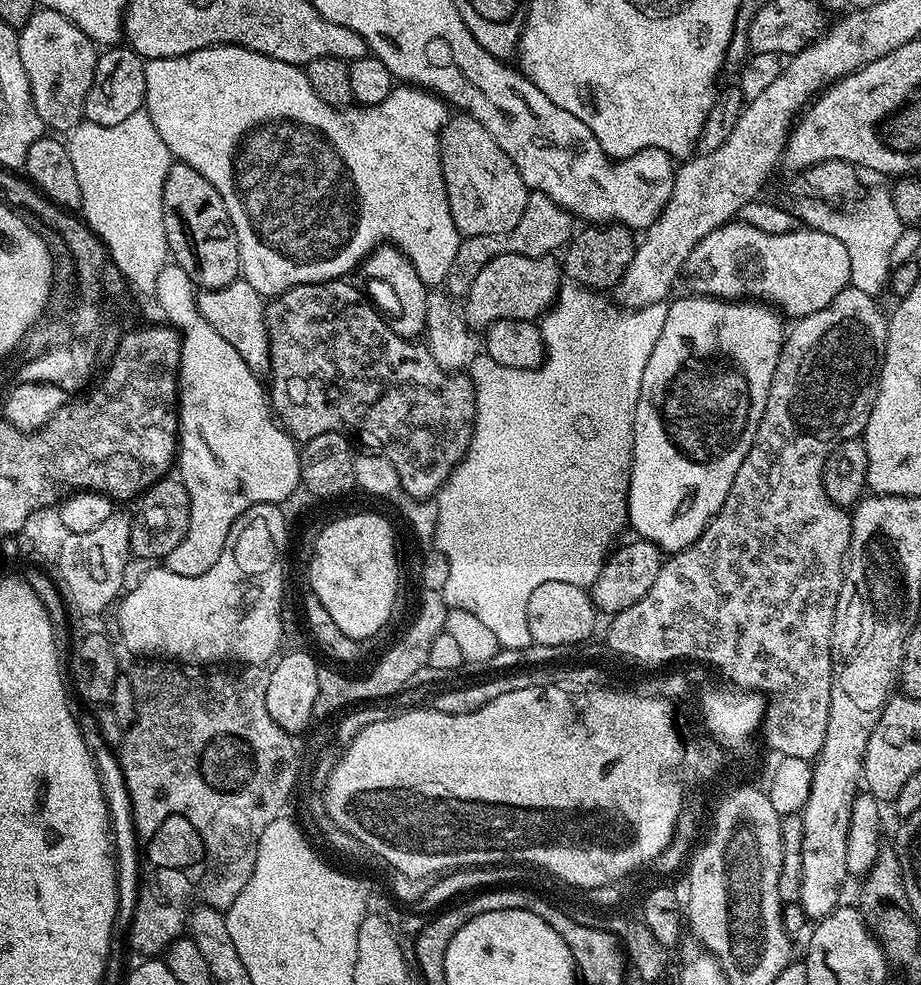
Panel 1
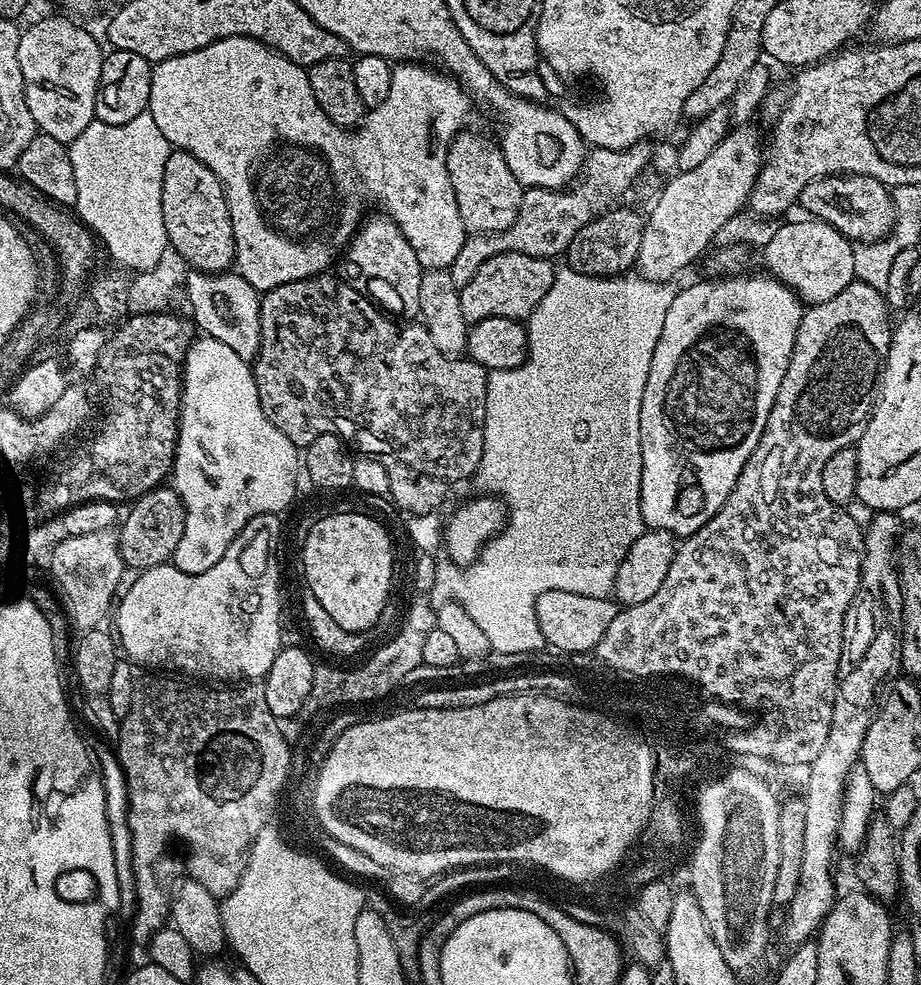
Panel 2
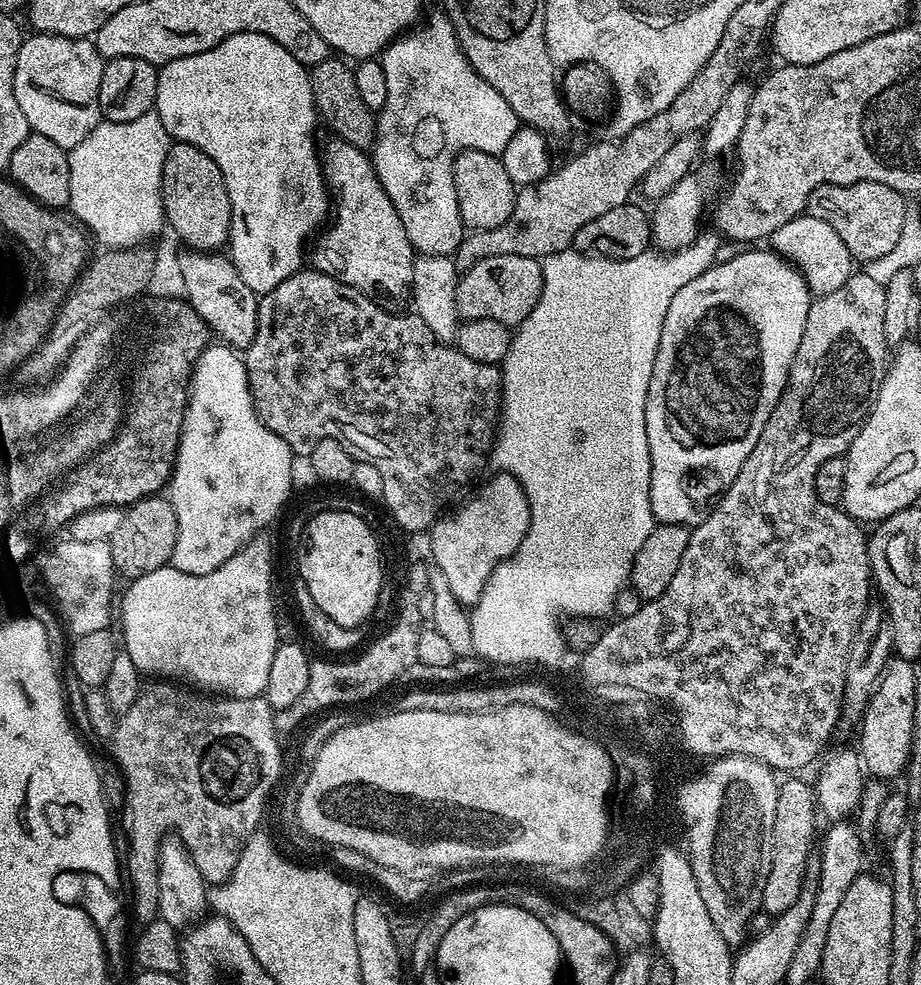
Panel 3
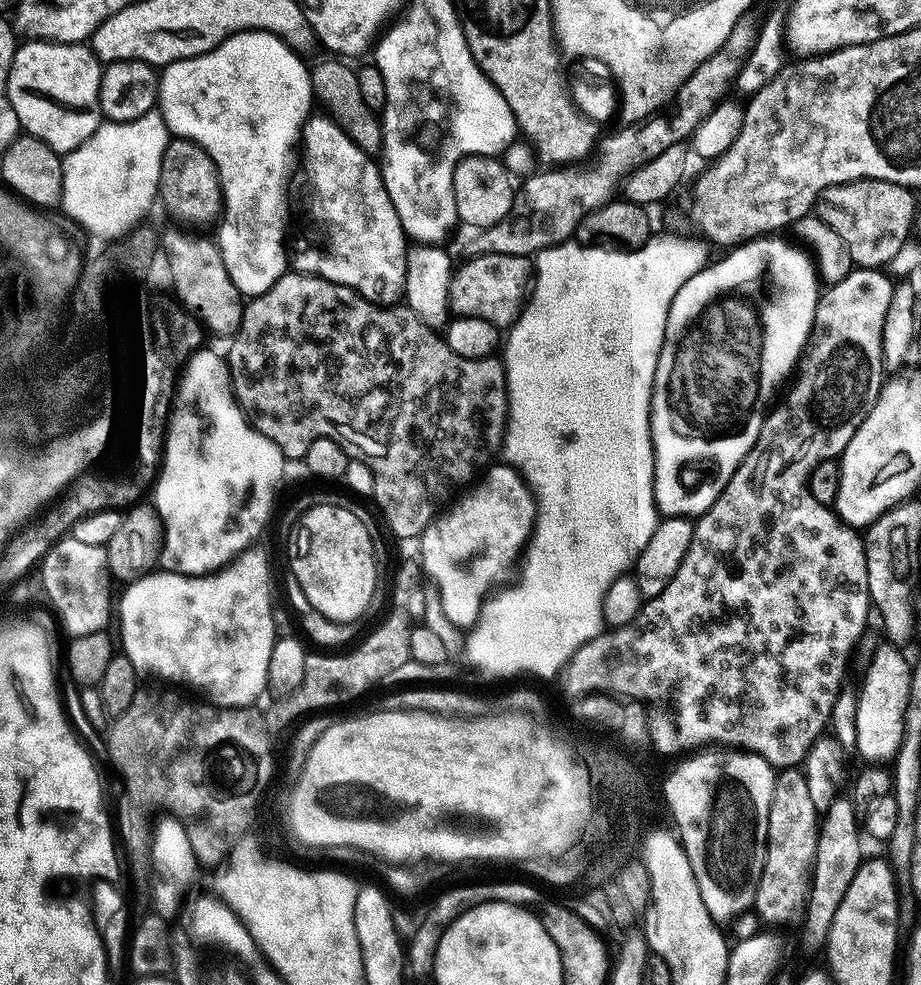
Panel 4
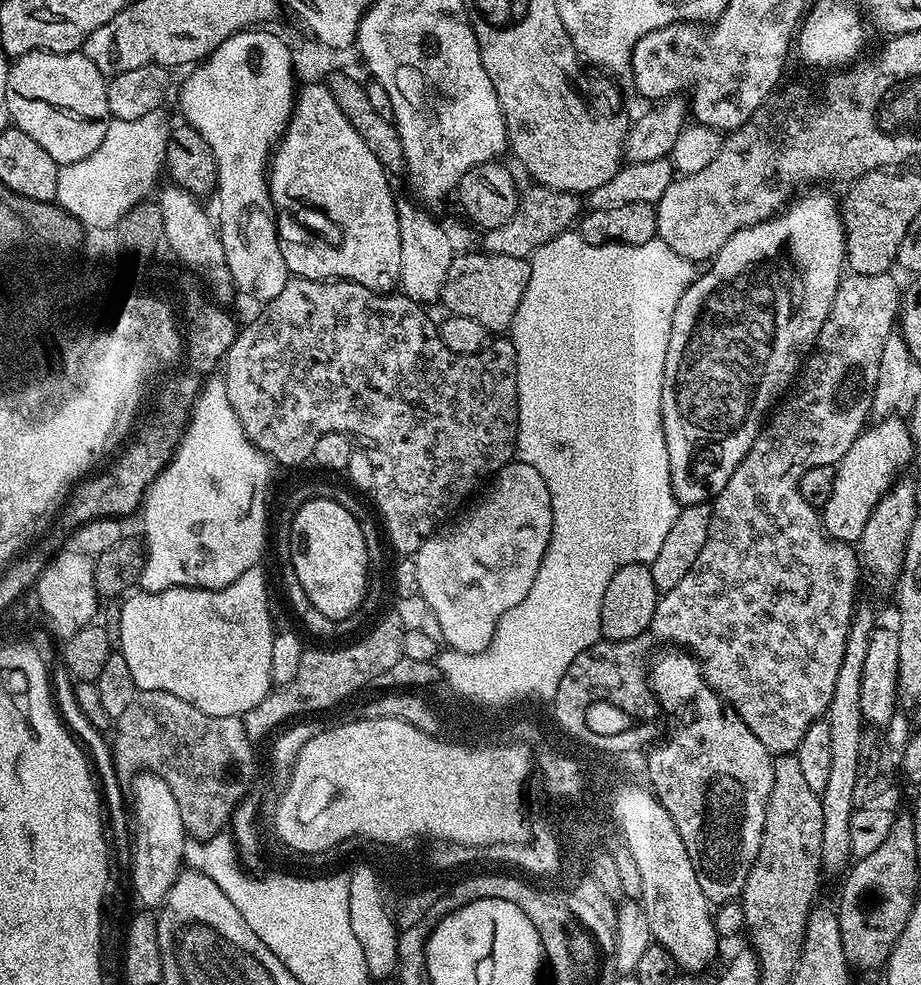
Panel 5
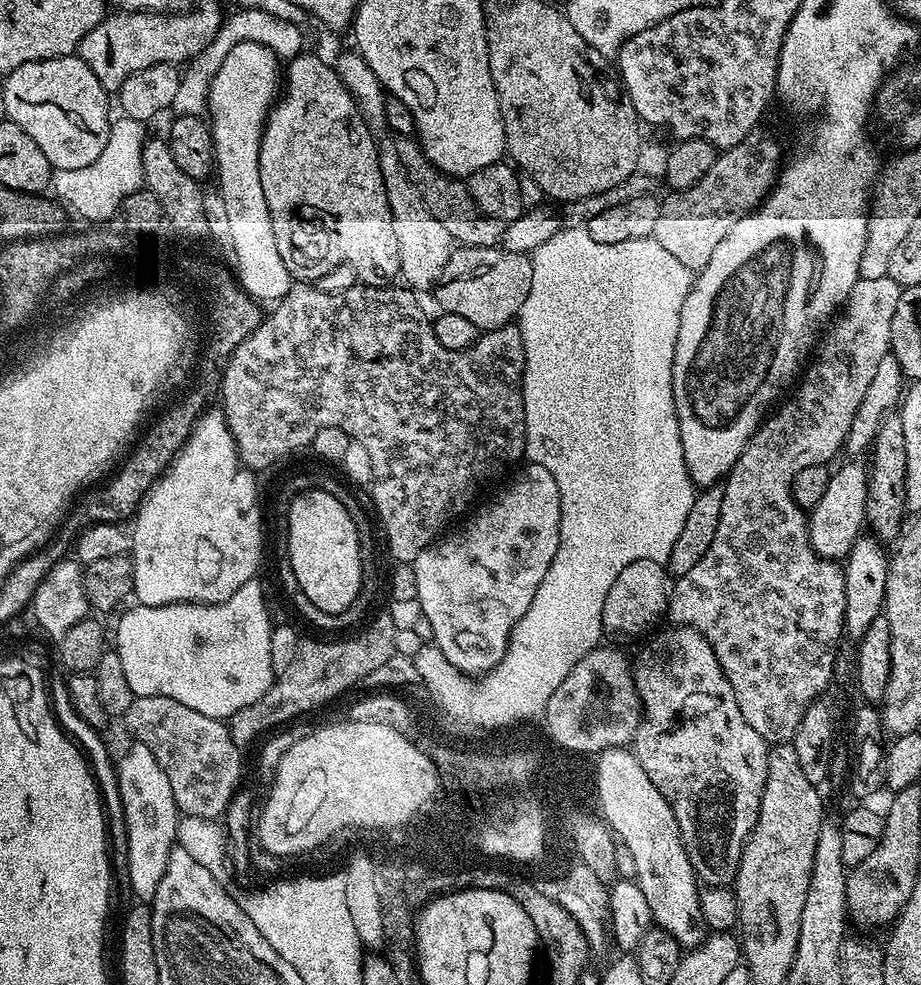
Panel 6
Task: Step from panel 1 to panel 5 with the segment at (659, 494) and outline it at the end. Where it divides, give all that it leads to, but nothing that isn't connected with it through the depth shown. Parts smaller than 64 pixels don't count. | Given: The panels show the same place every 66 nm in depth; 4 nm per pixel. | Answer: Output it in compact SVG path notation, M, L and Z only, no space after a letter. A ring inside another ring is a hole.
M816 186L805 191L808 192L805 196L797 195L787 210L781 211L771 220L763 220L760 224L738 230L738 234L734 234L724 243L719 254L712 257L710 263L705 267L709 268L697 275L692 285L682 294L682 298L678 302L678 310L674 310L674 318L670 326L670 346L666 350L666 370L662 382L662 422L664 423L664 441L670 454L672 492L681 505L709 503L719 494L722 486L726 486L726 482L730 482L730 474L734 474L734 470L738 470L742 458L746 458L746 454L756 440L770 409L777 403L776 395L791 382L792 375L794 375L794 380L830 314L834 294L846 272L844 221L837 197L835 200L830 193L823 192L820 188L823 187Z

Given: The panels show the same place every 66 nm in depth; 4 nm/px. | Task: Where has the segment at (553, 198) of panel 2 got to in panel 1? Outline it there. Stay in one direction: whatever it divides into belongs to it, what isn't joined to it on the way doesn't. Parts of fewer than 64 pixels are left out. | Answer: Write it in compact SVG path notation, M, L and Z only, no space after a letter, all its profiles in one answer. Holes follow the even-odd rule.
M529 191L526 210L522 210L522 218L514 230L506 234L490 234L489 236L466 236L461 239L458 254L454 254L454 262L450 266L450 274L446 274L443 287L449 296L463 298L467 296L470 286L474 286L474 278L478 278L478 270L486 266L494 258L505 256L507 252L523 256L551 256L559 253L574 235L574 217L562 206L558 206L546 194Z

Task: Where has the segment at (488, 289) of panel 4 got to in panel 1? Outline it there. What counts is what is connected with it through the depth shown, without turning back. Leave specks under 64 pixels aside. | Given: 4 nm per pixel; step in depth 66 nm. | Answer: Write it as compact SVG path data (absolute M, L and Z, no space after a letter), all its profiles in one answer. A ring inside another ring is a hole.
M507 252L478 270L474 286L470 286L462 300L464 319L472 330L483 330L499 320L535 321L555 304L561 287L562 264L555 255L523 256Z

